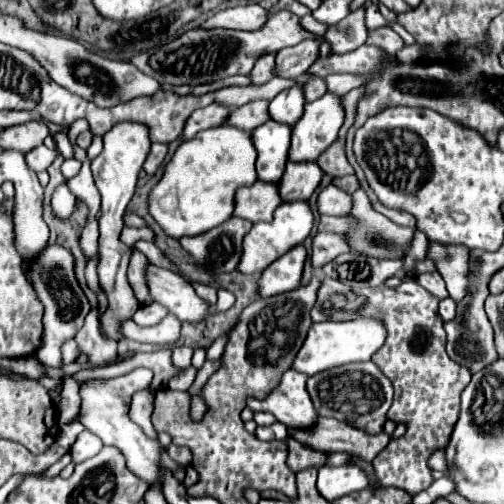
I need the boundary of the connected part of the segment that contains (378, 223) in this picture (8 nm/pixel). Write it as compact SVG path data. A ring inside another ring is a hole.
M364 190L354 192L354 210L352 218L358 220L358 228L348 232L352 248L370 254L374 258L402 258L412 236L414 228L404 228L390 222L386 216L372 210Z

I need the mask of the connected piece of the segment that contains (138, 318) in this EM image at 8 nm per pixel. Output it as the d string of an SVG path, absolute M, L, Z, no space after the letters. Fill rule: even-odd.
M158 302L150 304L150 306L142 306L136 310L136 314L132 316L132 320L138 324L138 326L154 326L162 320L162 316L168 316L168 308L166 306L160 306Z

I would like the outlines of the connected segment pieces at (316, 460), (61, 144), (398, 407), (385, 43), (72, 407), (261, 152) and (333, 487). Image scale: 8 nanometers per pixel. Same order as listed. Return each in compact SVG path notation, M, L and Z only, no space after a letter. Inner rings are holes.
M292 438L286 440L286 444L290 444L290 458L288 458L288 466L294 470L294 472L300 472L300 470L306 470L310 466L314 468L322 468L326 458L324 458L324 452L316 452Z
M68 128L56 132L56 134L54 134L54 142L56 142L58 152L60 152L64 158L74 158L74 146L72 146L72 142L70 142L70 138L68 138Z
M322 278L316 304L310 310L312 322L350 320L358 318L358 314L386 322L386 346L382 346L372 360L394 384L394 402L388 418L406 424L404 436L392 440L372 464L384 486L394 486L414 496L434 482L426 460L436 448L444 448L450 440L450 430L454 430L458 420L460 394L470 382L470 372L448 358L446 332L442 318L438 318L438 298L428 294L416 280L404 280L398 288L378 286L374 290L352 290L338 280Z
M378 28L378 30L372 30L372 32L368 34L366 44L378 46L378 48L382 48L382 50L388 52L388 54L396 54L396 52L404 46L402 38L400 38L392 28Z
M62 374L60 378L64 382L61 392L60 404L56 407L56 419L59 426L70 423L80 409L81 398L79 396L79 384L70 374Z
M268 120L266 124L258 126L258 130L252 132L254 146L258 150L256 172L260 180L278 182L282 178L288 162L290 136L292 128L276 120Z
M341 465L340 468L318 470L318 492L332 502L340 496L369 487L369 480L358 466Z

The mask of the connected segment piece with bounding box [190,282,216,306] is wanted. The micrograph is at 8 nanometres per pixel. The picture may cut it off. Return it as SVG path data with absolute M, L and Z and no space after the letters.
M190 282L196 290L196 294L204 300L208 300L212 306L216 304L216 288L214 286L206 286L206 284L200 284L200 282Z

